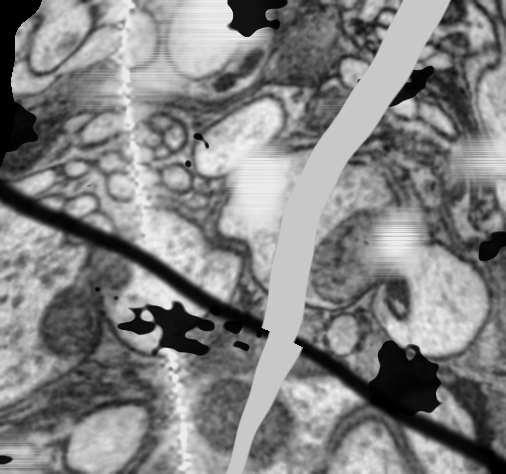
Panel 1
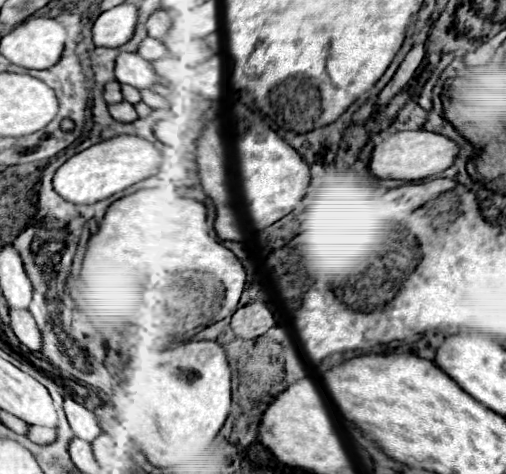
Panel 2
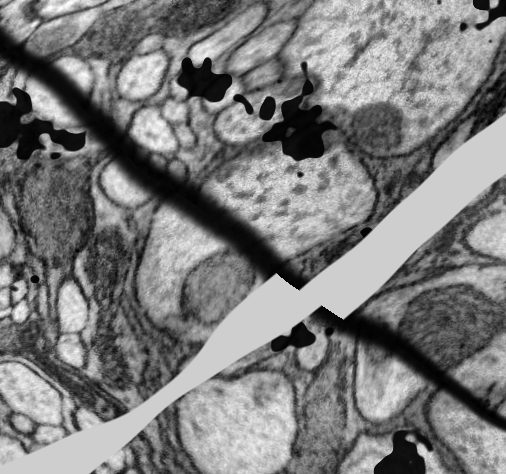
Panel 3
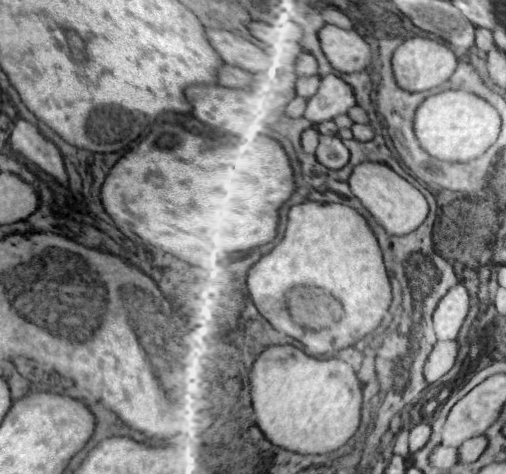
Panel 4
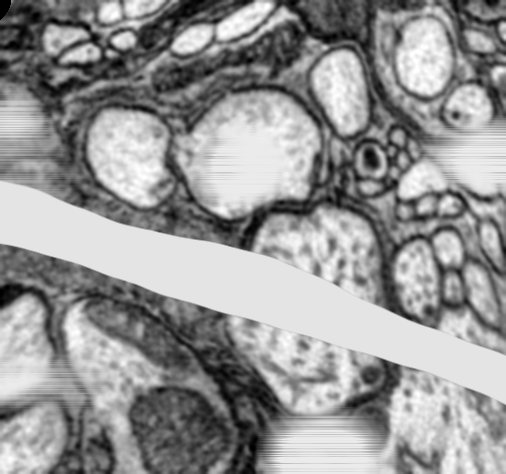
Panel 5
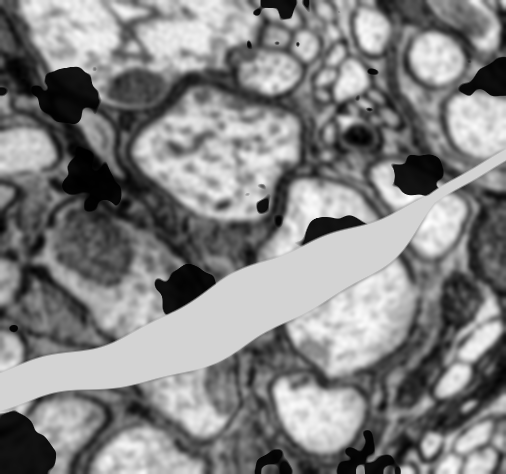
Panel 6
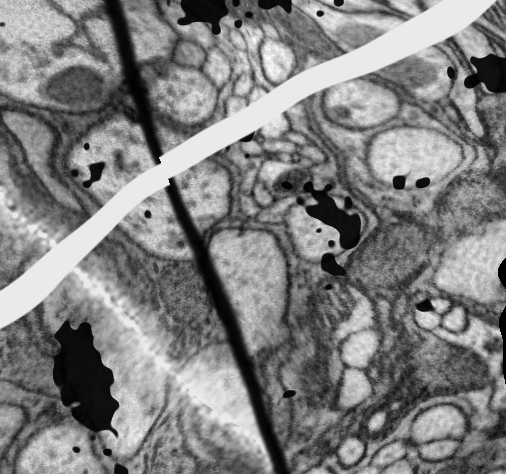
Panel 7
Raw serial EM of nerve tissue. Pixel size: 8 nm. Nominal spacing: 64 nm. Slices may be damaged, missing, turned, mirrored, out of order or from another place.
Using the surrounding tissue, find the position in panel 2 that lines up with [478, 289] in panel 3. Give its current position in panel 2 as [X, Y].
[399, 221]

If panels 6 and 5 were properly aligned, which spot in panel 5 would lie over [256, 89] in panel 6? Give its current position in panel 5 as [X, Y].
[395, 287]

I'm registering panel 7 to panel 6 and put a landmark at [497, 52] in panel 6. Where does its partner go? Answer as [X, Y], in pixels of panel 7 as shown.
[444, 96]

